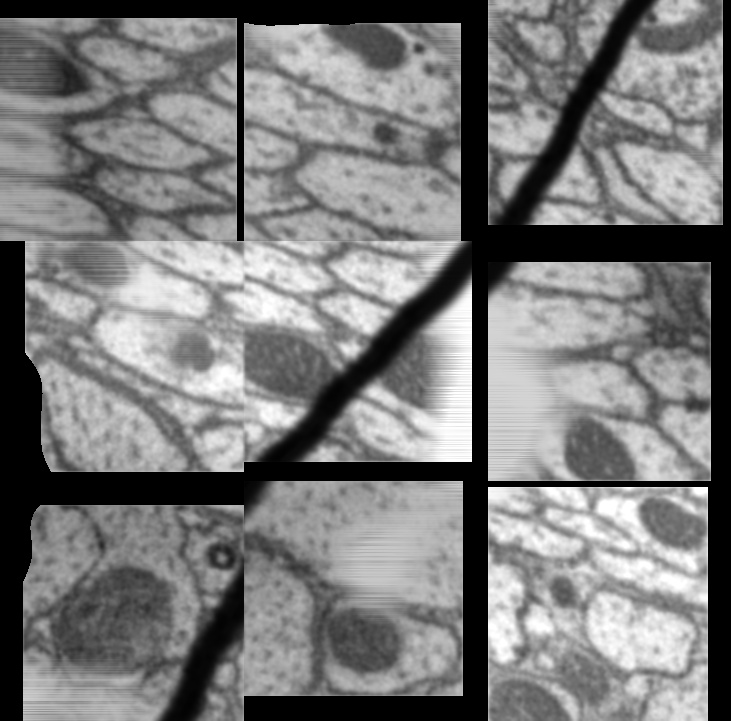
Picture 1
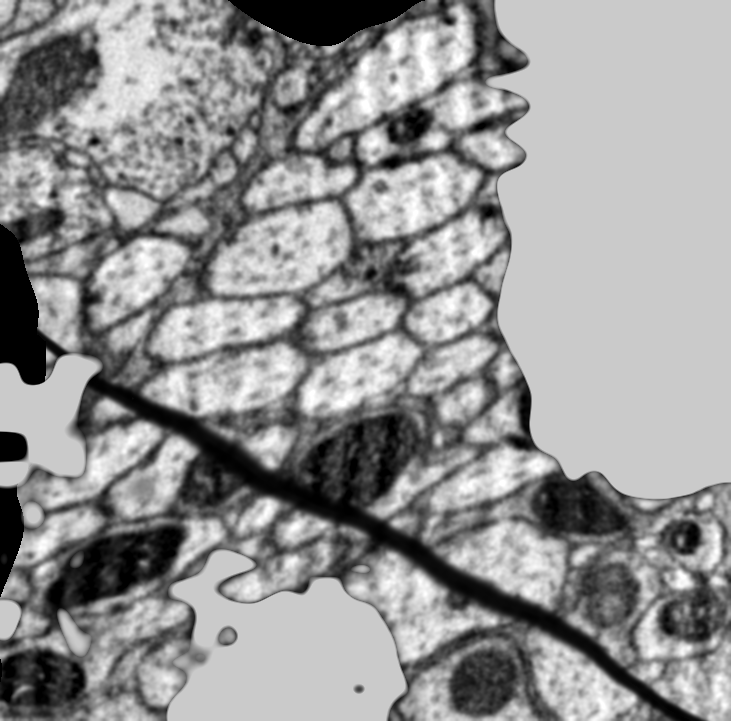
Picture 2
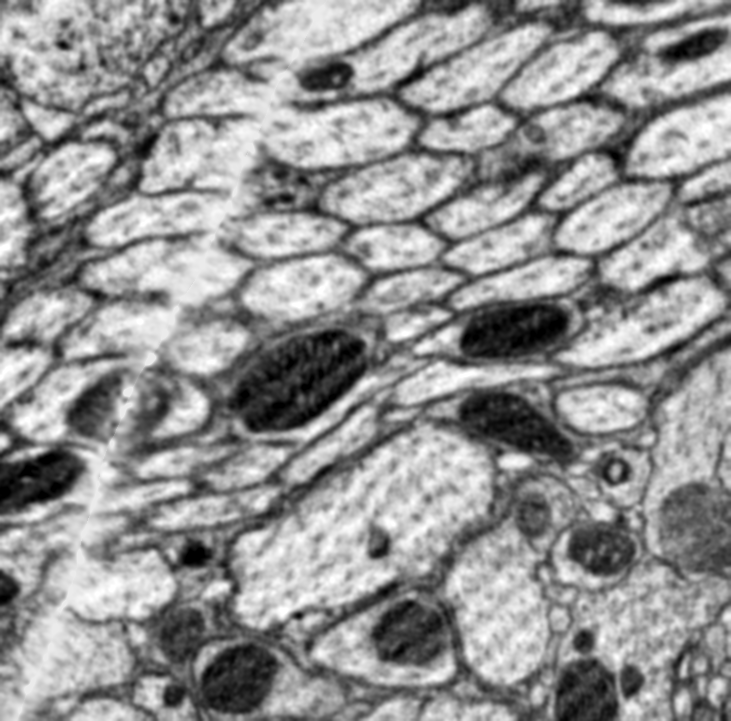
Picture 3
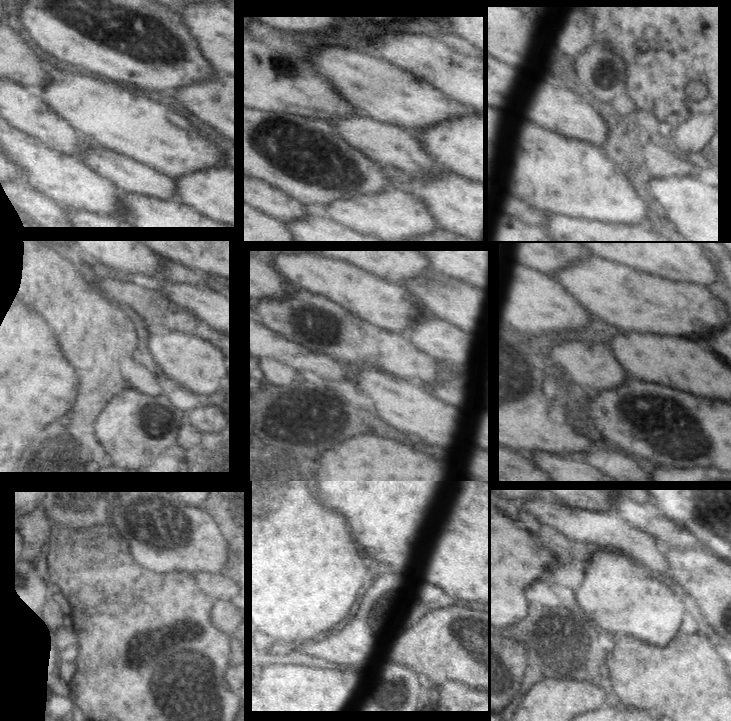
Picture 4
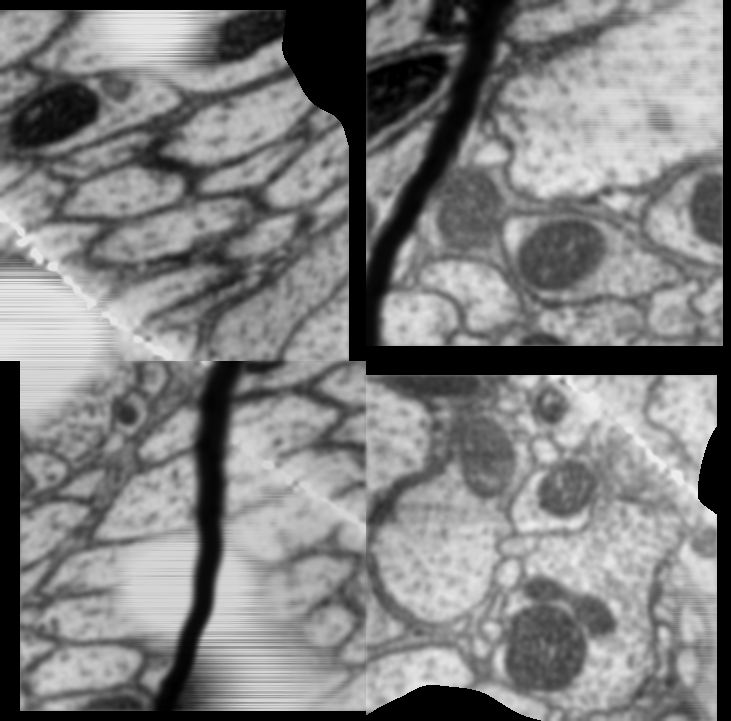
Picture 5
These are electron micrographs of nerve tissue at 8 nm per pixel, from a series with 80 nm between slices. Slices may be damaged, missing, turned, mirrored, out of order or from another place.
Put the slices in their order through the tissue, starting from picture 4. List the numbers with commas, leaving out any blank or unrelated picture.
4, 5, 2, 3, 1

